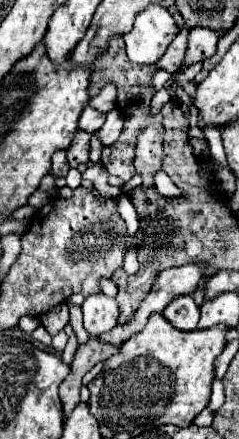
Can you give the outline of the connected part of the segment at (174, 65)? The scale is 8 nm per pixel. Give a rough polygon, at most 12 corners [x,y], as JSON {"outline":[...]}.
{"outline":[[190,28],[180,30],[166,54],[160,58],[160,68],[178,70],[186,56]]}

